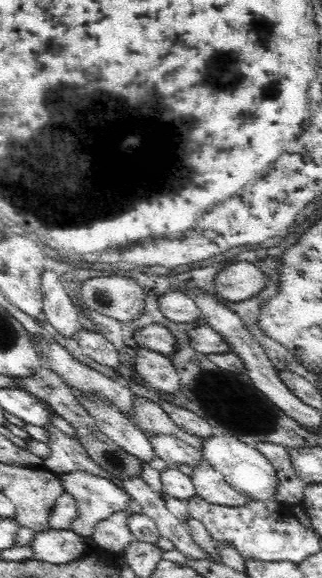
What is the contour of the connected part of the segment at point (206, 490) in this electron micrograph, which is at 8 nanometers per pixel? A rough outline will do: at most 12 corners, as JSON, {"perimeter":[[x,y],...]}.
{"perimeter":[[199,450],[192,466],[195,493],[215,505],[249,503]]}

